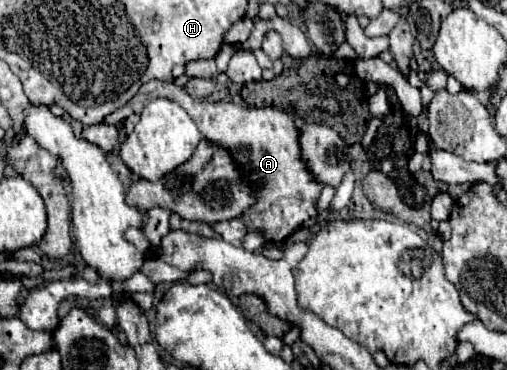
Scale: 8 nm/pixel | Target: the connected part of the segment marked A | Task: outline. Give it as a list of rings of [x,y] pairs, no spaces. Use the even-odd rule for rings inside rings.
[[[155,79],[145,83],[139,89],[139,95],[133,97],[125,107],[107,115],[103,123],[115,125],[119,121],[125,121],[131,113],[141,113],[141,109],[151,99],[157,99],[157,97],[165,97],[179,103],[197,123],[203,137],[209,139],[211,143],[217,143],[229,149],[235,161],[243,165],[245,177],[259,185],[257,203],[241,217],[247,223],[249,231],[265,231],[269,241],[279,241],[289,237],[293,231],[297,231],[301,223],[315,213],[315,201],[323,185],[313,179],[313,175],[305,169],[301,161],[299,127],[295,125],[295,117],[291,113],[273,109],[273,107],[263,107],[263,109],[239,107],[235,103],[225,103],[225,101],[209,103],[209,101],[193,99],[183,87]]]

